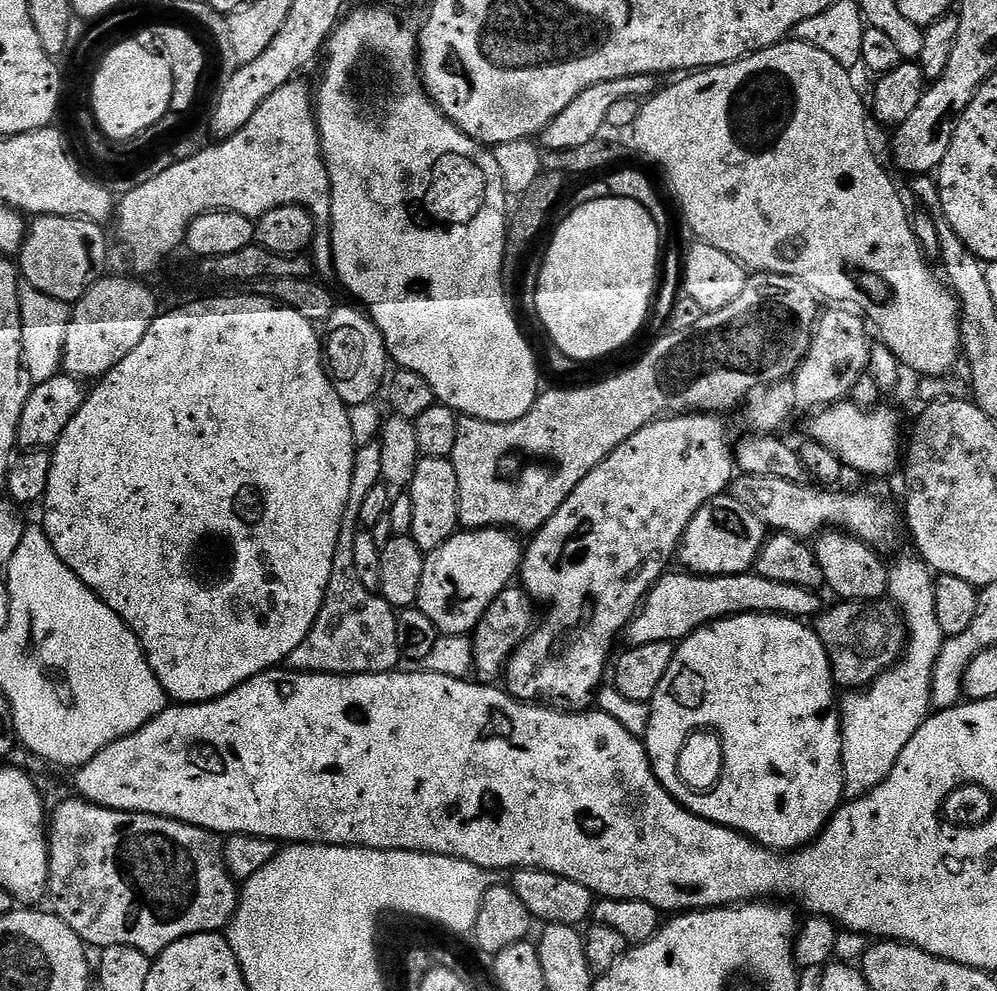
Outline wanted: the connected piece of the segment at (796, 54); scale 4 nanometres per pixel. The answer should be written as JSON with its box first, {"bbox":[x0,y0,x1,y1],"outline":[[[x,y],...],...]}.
{"bbox":[630,38,962,378],"outline":[[[788,38],[750,56],[743,56],[732,64],[719,64],[716,68],[696,70],[680,78],[685,80],[680,80],[669,88],[661,87],[655,95],[641,103],[640,113],[630,135],[636,139],[637,150],[646,159],[660,164],[661,170],[668,175],[668,184],[672,187],[672,192],[684,211],[684,220],[692,227],[697,241],[730,254],[753,273],[773,272],[789,276],[802,282],[817,297],[824,299],[825,296],[828,300],[837,300],[840,303],[837,305],[840,306],[855,306],[867,317],[871,327],[880,331],[879,339],[900,359],[901,365],[907,371],[909,368],[910,371],[917,372],[917,377],[920,378],[947,377],[953,371],[951,368],[955,366],[956,359],[959,361],[962,356],[960,305],[955,295],[946,287],[945,281],[928,269],[929,261],[921,251],[912,230],[910,212],[904,209],[904,200],[900,197],[895,182],[888,177],[887,170],[880,165],[880,160],[872,149],[867,124],[870,112],[866,107],[865,97],[864,100],[860,97],[852,76],[853,73],[834,62],[830,54]]]}

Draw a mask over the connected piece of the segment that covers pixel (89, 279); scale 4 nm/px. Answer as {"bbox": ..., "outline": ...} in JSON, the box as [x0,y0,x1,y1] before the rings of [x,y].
{"bbox":[18,216,108,305],"outline":[[[37,216],[28,224],[28,234],[24,237],[24,244],[18,253],[18,272],[22,277],[23,283],[27,287],[38,290],[42,294],[46,294],[50,298],[55,300],[61,300],[66,305],[75,305],[76,301],[82,299],[91,288],[96,284],[96,281],[101,279],[102,273],[100,272],[104,268],[104,263],[108,260],[108,240],[104,237],[105,229],[101,225],[95,224],[92,220],[80,220],[76,216]]]}

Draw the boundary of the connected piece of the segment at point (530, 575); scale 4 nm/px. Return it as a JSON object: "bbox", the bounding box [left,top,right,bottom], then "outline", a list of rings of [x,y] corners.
{"bbox":[506,414,734,706],"outline":[[[689,414],[686,416],[669,416],[663,420],[655,420],[653,424],[648,424],[642,430],[638,430],[638,434],[634,434],[626,442],[622,442],[622,446],[615,448],[607,458],[602,461],[594,470],[590,470],[590,474],[586,474],[586,478],[582,478],[582,482],[578,482],[578,486],[570,494],[570,498],[566,498],[566,502],[562,502],[562,506],[554,514],[554,518],[550,518],[539,530],[531,537],[532,540],[522,552],[520,562],[520,571],[518,573],[519,583],[525,592],[532,597],[537,605],[545,604],[548,607],[548,613],[543,613],[542,623],[533,631],[532,635],[520,645],[512,654],[510,667],[507,669],[506,676],[512,679],[511,691],[516,694],[524,694],[520,692],[532,692],[536,688],[536,667],[539,664],[548,664],[552,660],[552,647],[556,644],[556,639],[560,636],[560,627],[563,624],[574,624],[584,614],[584,629],[580,632],[580,637],[572,644],[572,649],[564,656],[564,664],[568,668],[572,668],[568,672],[568,684],[572,689],[568,692],[569,705],[580,706],[584,699],[587,698],[588,692],[595,693],[601,687],[600,679],[604,676],[604,667],[609,667],[610,657],[613,655],[612,643],[616,640],[616,635],[623,633],[627,629],[628,623],[631,622],[636,613],[639,612],[641,604],[644,603],[644,597],[647,596],[650,589],[661,576],[669,571],[668,563],[674,560],[677,555],[680,539],[684,537],[686,526],[690,526],[690,522],[694,518],[694,514],[698,514],[698,510],[702,510],[702,506],[706,506],[706,502],[710,502],[716,496],[723,496],[729,491],[730,485],[734,479],[734,448],[730,443],[728,445],[728,428],[723,424],[721,417],[716,414]]]}

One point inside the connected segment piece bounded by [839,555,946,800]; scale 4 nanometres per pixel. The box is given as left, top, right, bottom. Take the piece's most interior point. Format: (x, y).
(876, 722)

